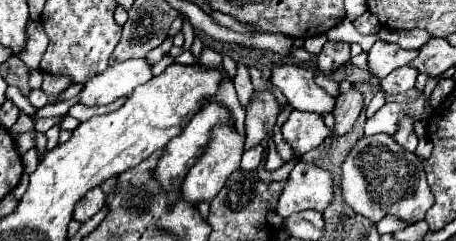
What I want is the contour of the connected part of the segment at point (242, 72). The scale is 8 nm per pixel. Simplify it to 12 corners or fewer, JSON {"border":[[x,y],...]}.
{"border":[[237,63],[233,83],[240,104],[246,107],[254,92],[247,68]]}

